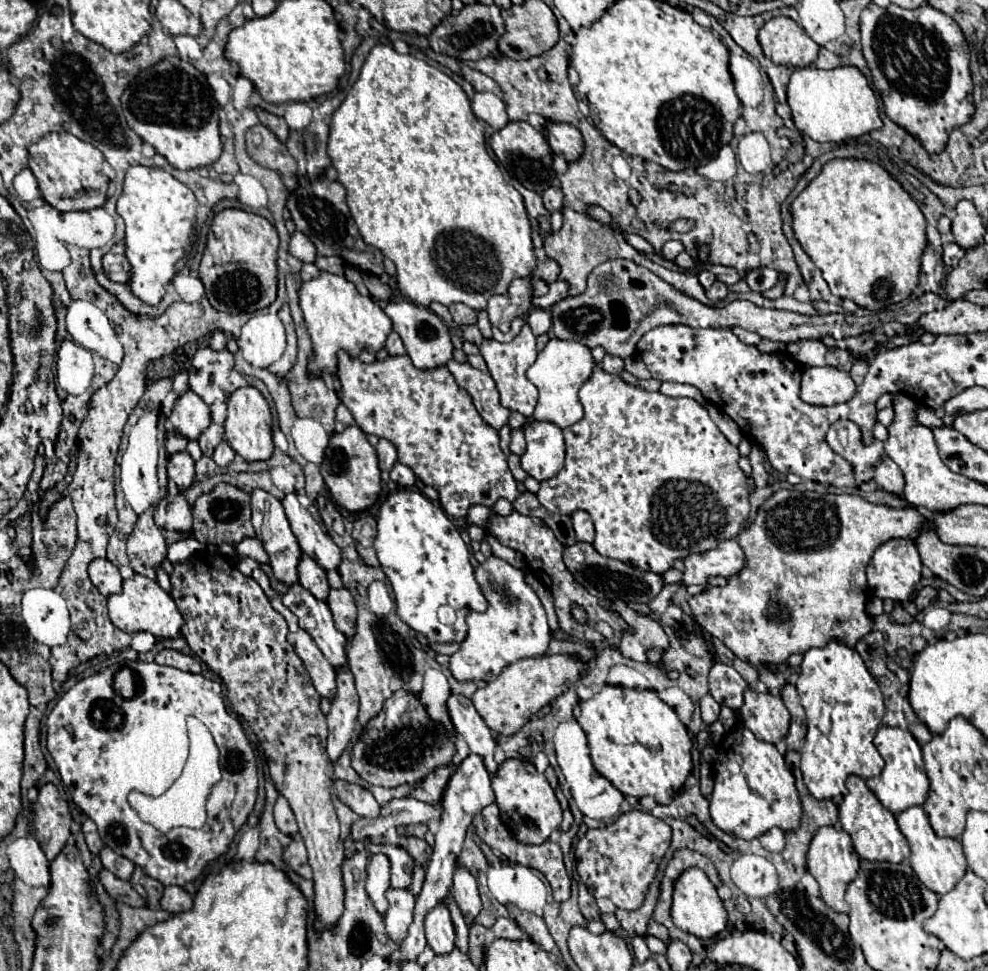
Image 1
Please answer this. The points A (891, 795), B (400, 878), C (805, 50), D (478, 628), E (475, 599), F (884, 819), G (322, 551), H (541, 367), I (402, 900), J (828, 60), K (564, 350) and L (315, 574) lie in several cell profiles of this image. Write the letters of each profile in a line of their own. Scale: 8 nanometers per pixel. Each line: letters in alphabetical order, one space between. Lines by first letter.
A
B
C
D
E
F
G
H K
I
J
L

